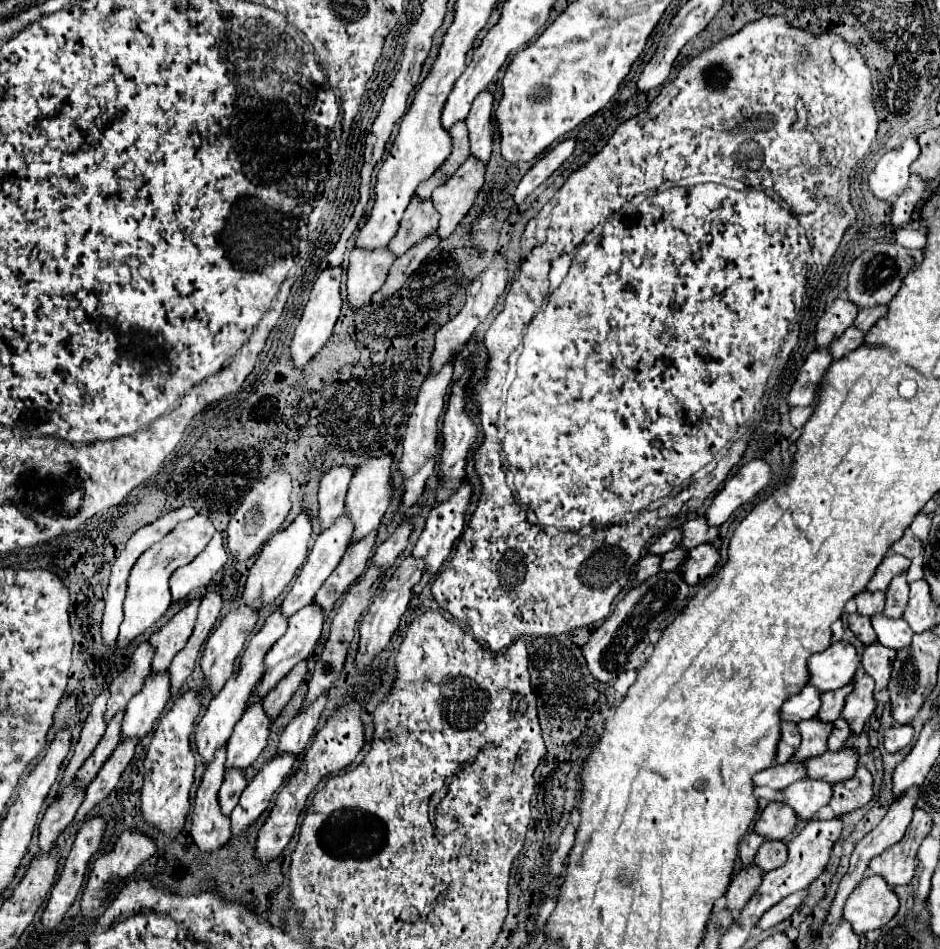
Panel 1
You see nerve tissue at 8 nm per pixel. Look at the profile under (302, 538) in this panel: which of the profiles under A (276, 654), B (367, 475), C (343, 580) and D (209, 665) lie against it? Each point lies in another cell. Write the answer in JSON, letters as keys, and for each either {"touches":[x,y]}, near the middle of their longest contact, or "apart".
{"A":"apart","B":"apart","C":"apart","D":{"touches":[250,605]}}

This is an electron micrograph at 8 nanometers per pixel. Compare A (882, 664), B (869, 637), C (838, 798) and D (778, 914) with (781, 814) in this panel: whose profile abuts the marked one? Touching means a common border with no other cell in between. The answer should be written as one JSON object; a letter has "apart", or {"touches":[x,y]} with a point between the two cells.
{"A":"apart","B":"apart","C":"apart","D":"apart"}

